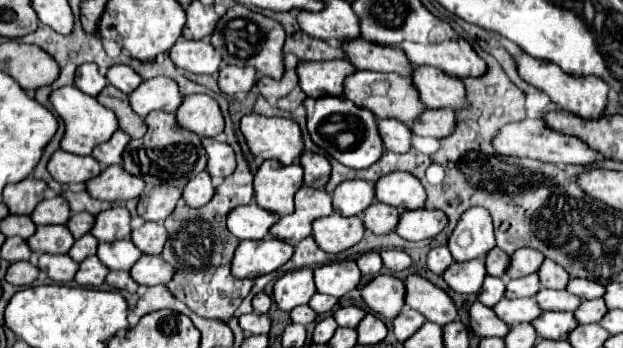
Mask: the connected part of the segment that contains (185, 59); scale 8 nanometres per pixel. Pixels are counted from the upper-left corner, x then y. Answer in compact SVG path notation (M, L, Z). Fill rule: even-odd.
M181 37L169 55L179 69L189 73L217 75L221 71L221 55L209 41L189 41Z

